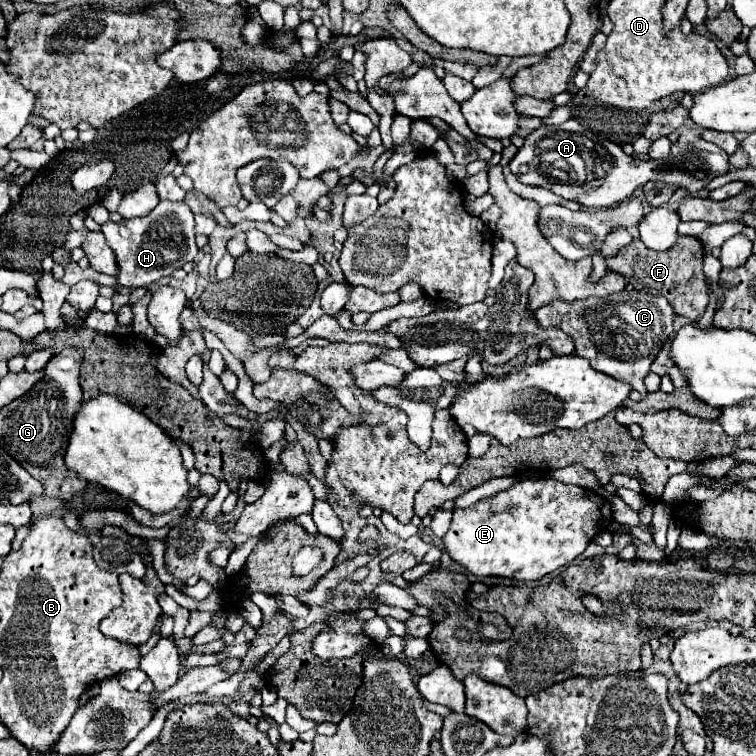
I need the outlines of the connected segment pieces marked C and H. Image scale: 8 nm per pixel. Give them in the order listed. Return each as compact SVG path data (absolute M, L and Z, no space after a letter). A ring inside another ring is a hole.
M622 290L606 298L584 298L574 302L556 300L534 312L538 326L560 328L574 340L574 354L590 362L596 372L608 374L616 380L630 382L642 396L648 394L644 378L650 364L660 352L662 344L674 336L674 310L662 296L650 296L636 290Z
M160 202L146 218L106 222L102 224L102 234L116 254L118 288L138 288L150 286L162 278L168 278L174 270L192 262L198 254L194 242L194 214L184 202Z

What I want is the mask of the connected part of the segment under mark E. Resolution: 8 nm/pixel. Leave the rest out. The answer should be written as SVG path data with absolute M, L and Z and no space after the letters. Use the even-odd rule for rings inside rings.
M544 478L544 480L524 480L516 482L504 492L496 496L478 500L468 508L454 508L450 530L442 536L442 542L454 562L464 566L474 576L502 576L514 578L520 582L536 582L542 576L554 572L570 564L576 556L580 556L592 538L608 524L610 504L604 498L594 496L586 488L566 486L562 482Z

